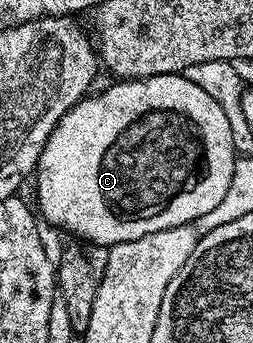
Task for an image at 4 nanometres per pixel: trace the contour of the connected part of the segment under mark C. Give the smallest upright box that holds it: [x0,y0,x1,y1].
[33,73,237,247]

